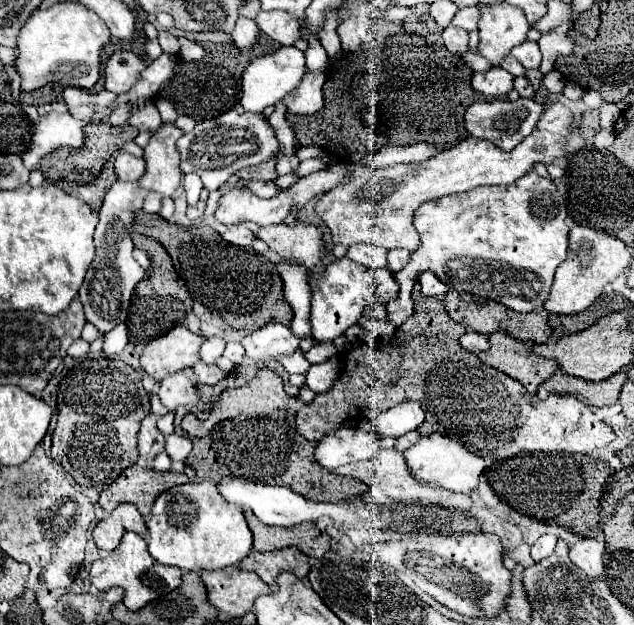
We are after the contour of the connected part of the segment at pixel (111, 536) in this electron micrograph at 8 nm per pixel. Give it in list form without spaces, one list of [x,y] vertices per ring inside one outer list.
[[[120,504],[114,512],[110,512],[110,516],[98,522],[92,536],[100,550],[112,552],[120,544],[122,534],[128,530],[136,532],[142,538],[146,536],[146,524],[142,520],[142,514],[132,504]]]

